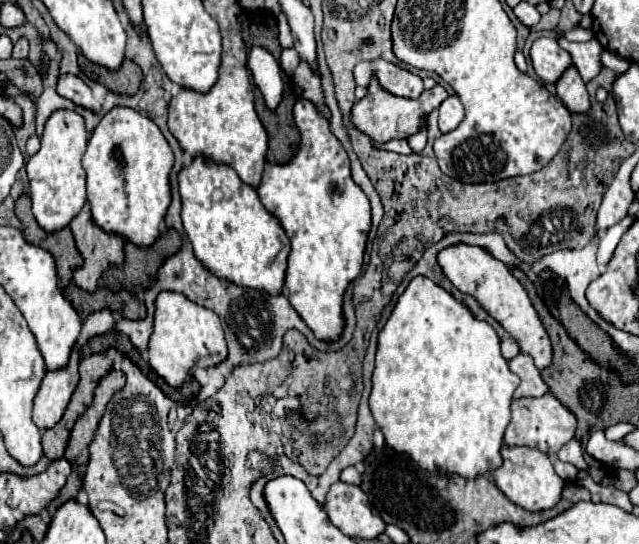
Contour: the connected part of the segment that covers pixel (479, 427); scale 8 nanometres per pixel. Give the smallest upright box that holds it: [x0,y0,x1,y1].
[369,276,519,478]

